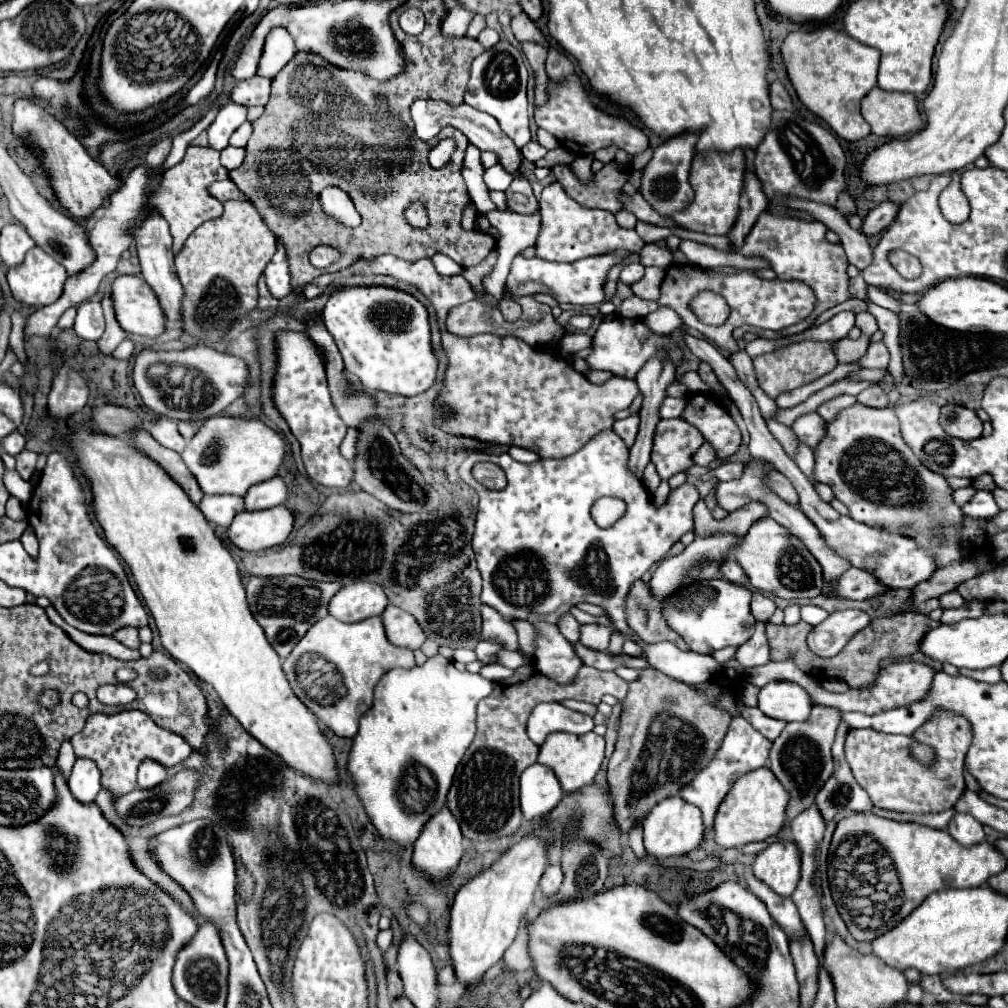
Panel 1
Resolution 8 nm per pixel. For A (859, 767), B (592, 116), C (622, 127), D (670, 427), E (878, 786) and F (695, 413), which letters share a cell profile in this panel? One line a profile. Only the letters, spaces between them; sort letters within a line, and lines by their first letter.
A E
B C
D
F

